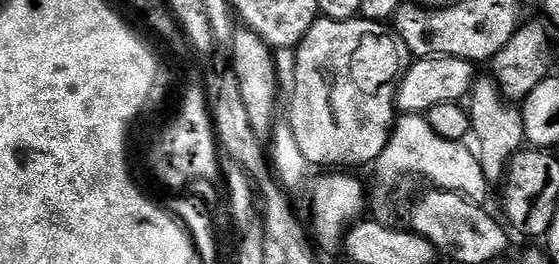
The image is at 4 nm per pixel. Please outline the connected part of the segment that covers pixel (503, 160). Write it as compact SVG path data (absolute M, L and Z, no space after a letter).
M491 75L477 76L472 91L466 101L468 118L472 121L471 136L480 144L478 156L480 166L489 180L499 180L505 173L508 162L515 153L525 148L524 124L520 114L521 106L504 96L495 78Z

